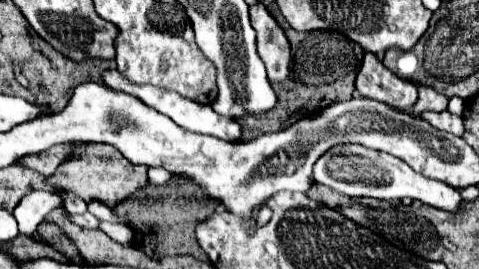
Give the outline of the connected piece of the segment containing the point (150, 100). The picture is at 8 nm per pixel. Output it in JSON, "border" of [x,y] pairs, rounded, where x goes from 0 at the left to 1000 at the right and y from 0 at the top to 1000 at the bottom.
{"border":[[[223,260],[223,268],[215,268],[215,297],[219,297],[223,320],[232,320],[236,335],[261,335],[261,342],[286,357],[286,364],[299,372],[307,394],[332,409],[336,424],[353,431],[361,454],[370,454],[374,468],[382,468],[382,476],[390,476],[390,483],[399,483],[399,491],[453,506],[453,513],[461,513],[461,520],[478,520],[478,528],[499,520],[503,498],[507,498],[507,476],[499,468],[495,446],[486,446],[486,439],[466,439],[466,431],[453,424],[453,416],[441,401],[441,390],[411,387],[411,379],[390,372],[390,364],[382,364],[382,357],[374,357],[370,342],[357,342],[357,335],[340,342],[336,327],[324,327],[324,320],[286,320],[286,312],[273,312],[273,305],[257,297],[244,260]]]}

